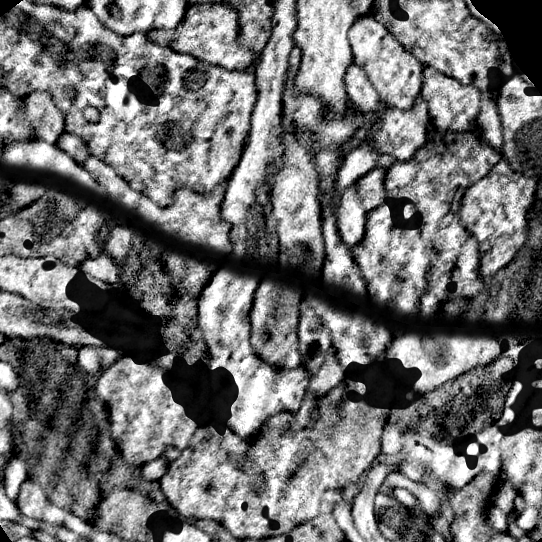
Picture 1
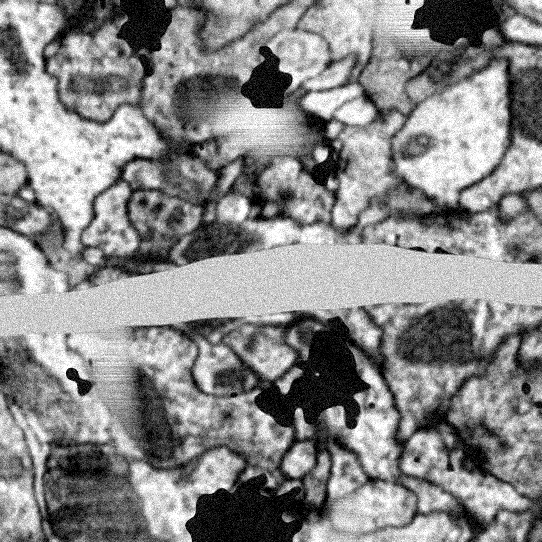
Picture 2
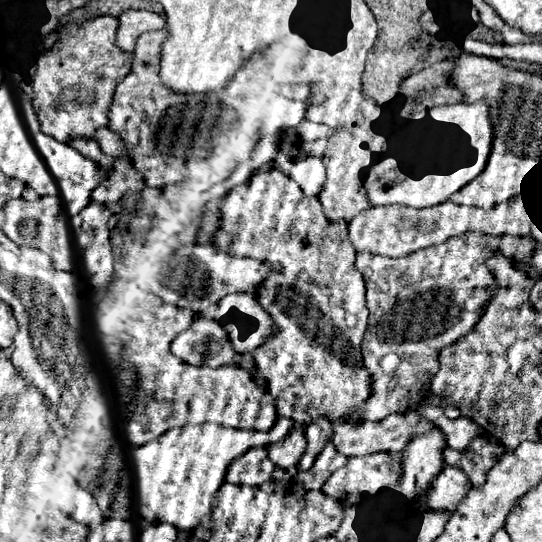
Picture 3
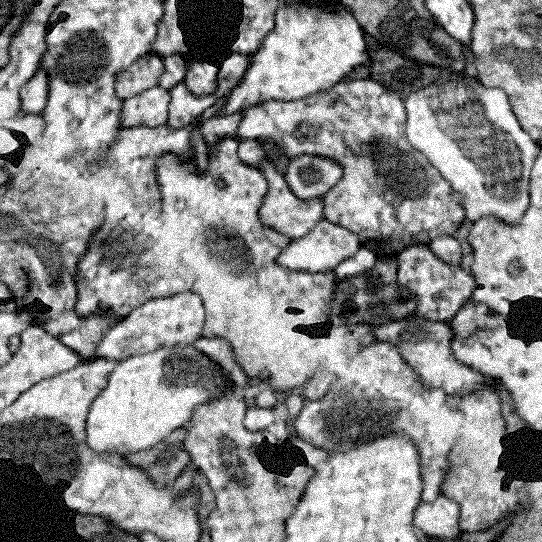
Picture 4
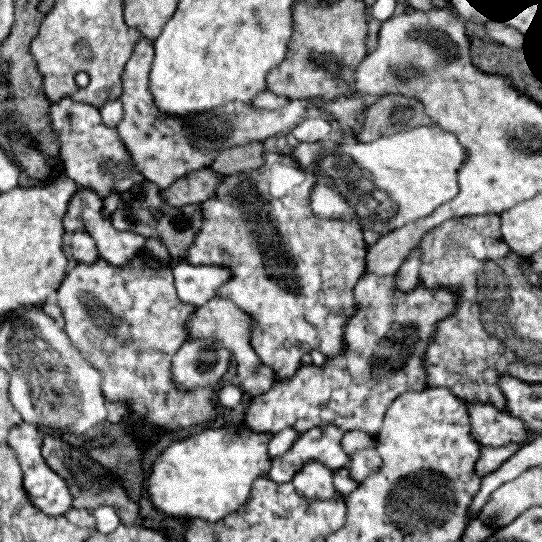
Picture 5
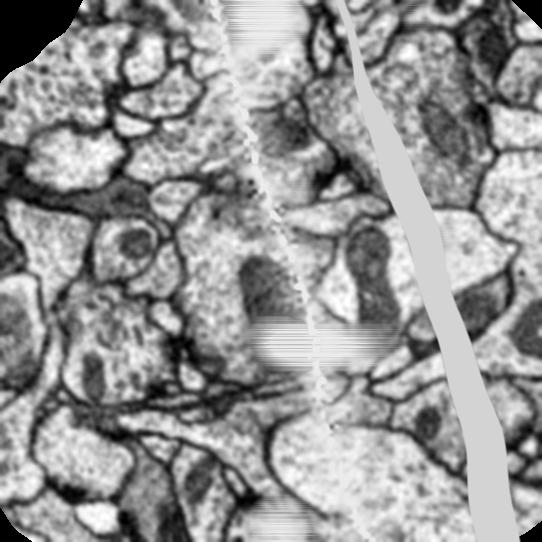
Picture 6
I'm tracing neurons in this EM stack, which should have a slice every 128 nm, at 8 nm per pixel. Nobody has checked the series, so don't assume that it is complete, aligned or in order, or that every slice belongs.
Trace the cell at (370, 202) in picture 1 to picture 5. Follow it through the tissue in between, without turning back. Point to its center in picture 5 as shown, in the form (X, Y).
(316, 482)

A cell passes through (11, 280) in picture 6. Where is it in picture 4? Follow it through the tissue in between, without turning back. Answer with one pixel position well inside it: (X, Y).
(470, 134)

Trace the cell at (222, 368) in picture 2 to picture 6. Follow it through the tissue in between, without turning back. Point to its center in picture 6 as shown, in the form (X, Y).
(122, 248)

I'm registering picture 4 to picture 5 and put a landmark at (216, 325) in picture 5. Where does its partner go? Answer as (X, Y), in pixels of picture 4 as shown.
(310, 204)

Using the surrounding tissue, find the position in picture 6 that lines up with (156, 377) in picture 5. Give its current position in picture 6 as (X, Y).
(93, 268)

